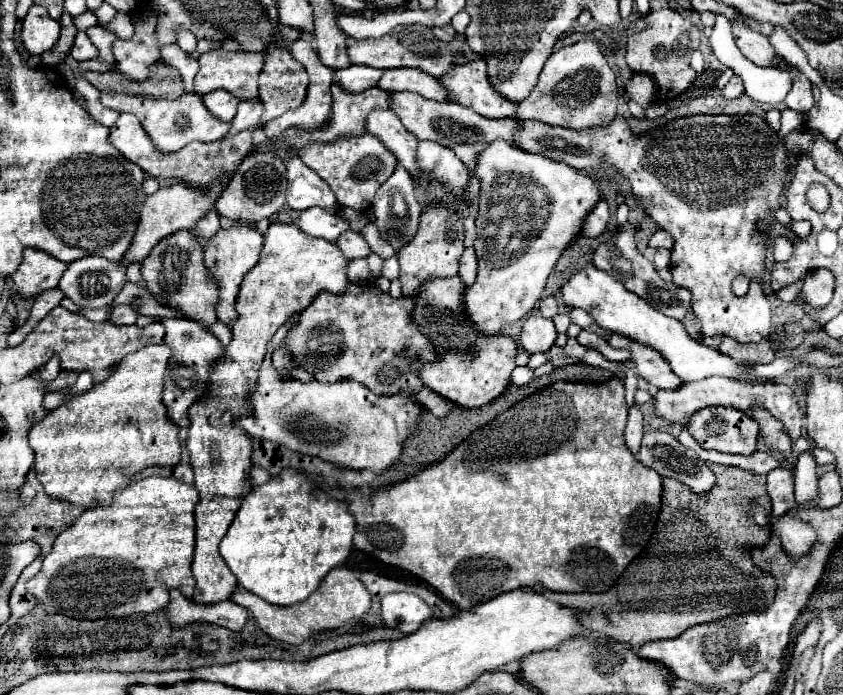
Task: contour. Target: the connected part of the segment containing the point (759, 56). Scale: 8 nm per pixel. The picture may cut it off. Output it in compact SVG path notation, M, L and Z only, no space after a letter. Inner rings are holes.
M743 15L741 17L735 17L735 21L733 21L733 37L737 41L737 47L755 65L761 65L761 67L779 67L779 63L785 61L775 51L775 47L769 43L769 39L763 33L753 31L747 25L747 19Z

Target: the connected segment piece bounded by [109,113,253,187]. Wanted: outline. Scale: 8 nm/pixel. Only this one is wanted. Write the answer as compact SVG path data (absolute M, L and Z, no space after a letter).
M119 115L119 119L115 121L115 125L111 127L111 135L109 141L111 145L121 151L129 161L133 161L135 165L139 165L147 175L159 179L159 177L175 177L175 179L183 179L189 185L209 185L211 179L215 179L221 171L235 171L237 165L241 163L241 159L247 155L247 149L251 149L253 141L251 141L251 131L247 129L235 137L225 137L213 143L191 143L185 149L179 149L175 153L161 153L151 145L151 139L147 137L147 133L143 131L143 127L139 125L139 119L135 115Z

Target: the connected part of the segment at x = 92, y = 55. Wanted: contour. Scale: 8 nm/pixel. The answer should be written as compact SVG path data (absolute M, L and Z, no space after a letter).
M77 33L75 43L71 47L71 57L75 61L87 61L87 59L97 59L99 51L95 49L95 45L91 43L91 39L85 33Z

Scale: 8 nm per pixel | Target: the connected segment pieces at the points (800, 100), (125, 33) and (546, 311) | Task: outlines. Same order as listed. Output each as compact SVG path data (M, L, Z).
M789 65L787 69L793 69L797 73L797 77L793 81L793 89L789 91L789 95L785 99L785 105L789 109L795 109L795 111L803 111L805 113L807 109L811 109L815 105L815 101L813 101L813 83L797 67Z
M117 13L115 19L113 19L111 23L107 23L105 27L107 27L107 29L113 29L119 39L131 39L133 33L135 33L135 31L133 31L133 25L131 25L131 21L129 21L129 15L125 15L125 13Z
M545 297L545 299L541 301L541 305L539 305L539 311L543 313L543 317L551 319L553 315L557 315L557 307L559 307L559 303L557 303L555 297Z

